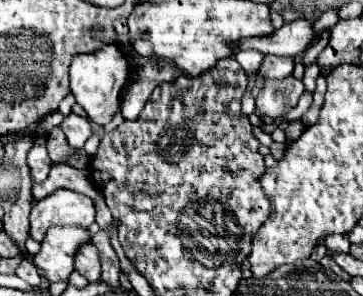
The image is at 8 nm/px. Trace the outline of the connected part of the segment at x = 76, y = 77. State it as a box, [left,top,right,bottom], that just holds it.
[71,44,131,126]

